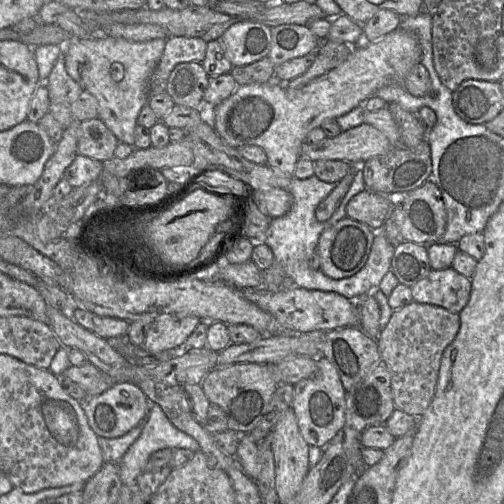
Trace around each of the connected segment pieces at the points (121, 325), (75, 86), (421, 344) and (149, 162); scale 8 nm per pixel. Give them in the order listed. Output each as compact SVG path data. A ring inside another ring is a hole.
M82 308L74 310L73 319L82 327L104 339L126 336L130 325L130 322L127 320L99 316Z
M65 50L58 57L44 84L48 89L50 104L51 102L72 104L82 93L83 88L68 74L66 70Z
M412 301L393 312L379 334L378 347L380 360L390 372L396 409L420 419L434 397L442 354L456 337L459 328L459 313L432 304Z
M184 138L178 142L170 142L164 147L150 146L146 149L134 149L134 152L125 159L113 157L103 163L106 172L110 172L118 178L125 178L131 172L139 169L161 170L191 166L193 160L191 143Z

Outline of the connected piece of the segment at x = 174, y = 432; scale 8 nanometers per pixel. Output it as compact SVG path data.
M150 403L140 436L117 463L122 483L136 484L138 476L146 470L150 455L164 448L182 448L196 452L199 451L199 444L175 427L158 404Z

